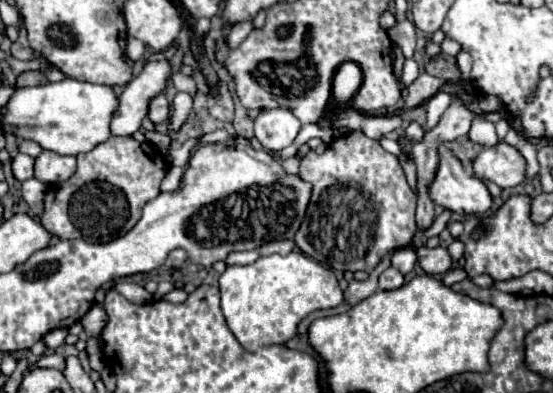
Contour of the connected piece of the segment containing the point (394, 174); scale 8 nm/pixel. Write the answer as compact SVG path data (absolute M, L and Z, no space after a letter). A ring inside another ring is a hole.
M351 132L347 136L335 138L323 154L317 154L315 150L311 150L301 160L299 178L313 186L313 194L307 206L305 220L301 222L295 234L295 244L317 262L339 272L345 272L345 270L371 272L379 264L383 254L395 248L407 246L411 242L417 230L415 194L405 180L399 160L387 150L383 150L379 142L369 140L363 132Z

